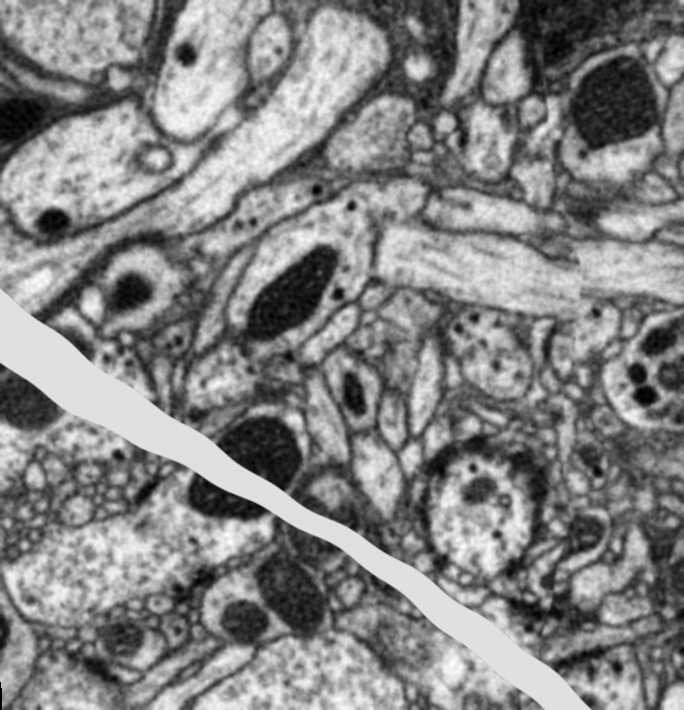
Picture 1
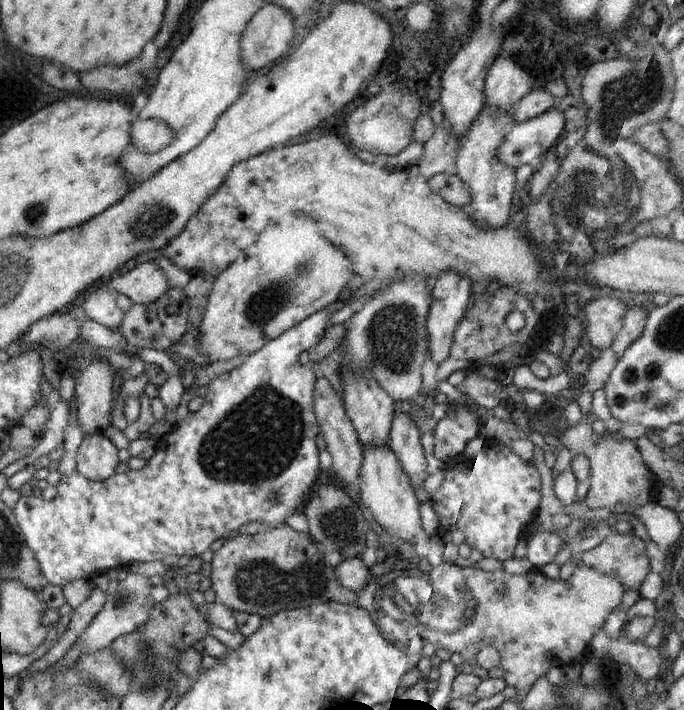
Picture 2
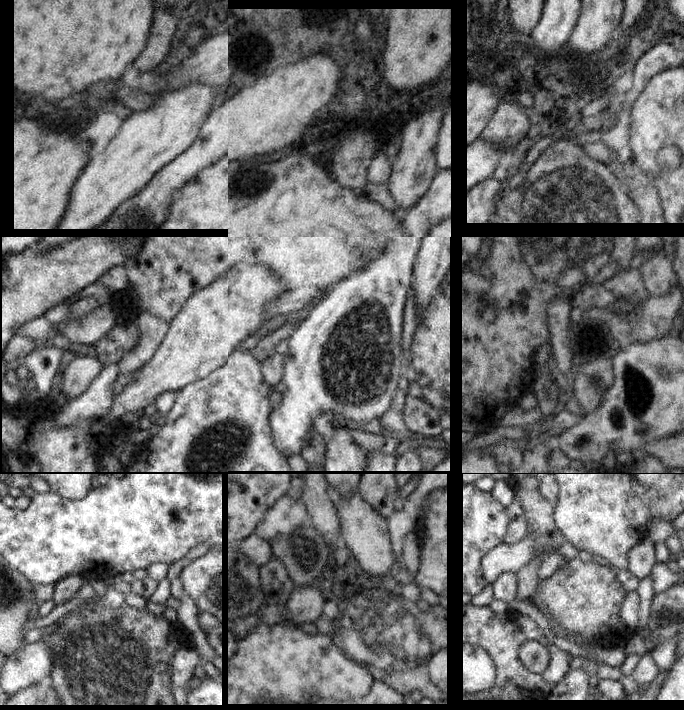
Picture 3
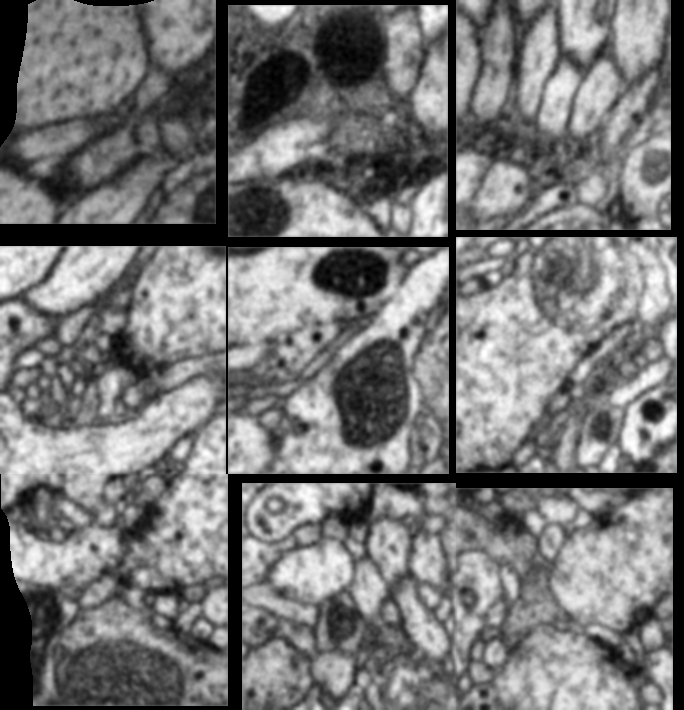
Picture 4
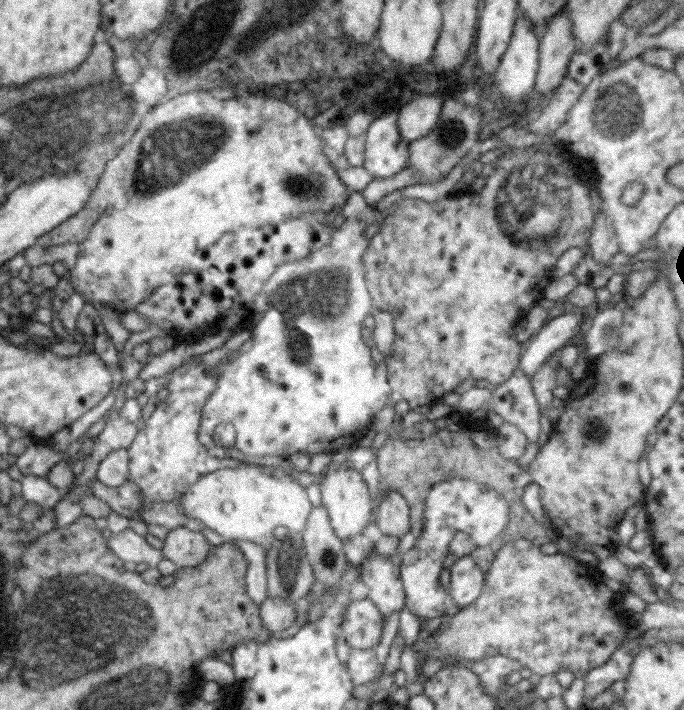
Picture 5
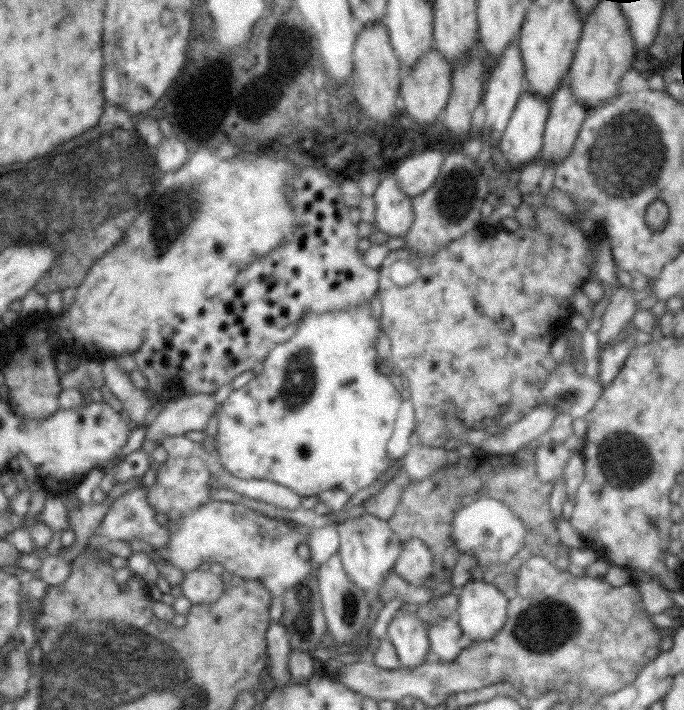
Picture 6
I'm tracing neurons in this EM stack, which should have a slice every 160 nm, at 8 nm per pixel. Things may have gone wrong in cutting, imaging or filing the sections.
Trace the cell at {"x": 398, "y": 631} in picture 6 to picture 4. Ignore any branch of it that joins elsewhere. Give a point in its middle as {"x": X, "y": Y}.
{"x": 421, "y": 626}

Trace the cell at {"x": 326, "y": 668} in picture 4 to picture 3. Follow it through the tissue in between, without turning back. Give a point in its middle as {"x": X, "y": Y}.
{"x": 305, "y": 605}

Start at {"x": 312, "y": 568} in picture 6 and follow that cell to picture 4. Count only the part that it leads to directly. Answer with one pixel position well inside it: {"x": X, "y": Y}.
{"x": 313, "y": 573}

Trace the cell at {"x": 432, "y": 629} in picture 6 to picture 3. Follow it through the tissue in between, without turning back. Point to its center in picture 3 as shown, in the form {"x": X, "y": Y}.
{"x": 472, "y": 521}

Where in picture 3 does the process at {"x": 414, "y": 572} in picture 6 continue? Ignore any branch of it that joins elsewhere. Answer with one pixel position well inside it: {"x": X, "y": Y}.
{"x": 378, "y": 484}

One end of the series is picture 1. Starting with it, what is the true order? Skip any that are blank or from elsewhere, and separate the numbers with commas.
1, 2, 3, 4, 5, 6

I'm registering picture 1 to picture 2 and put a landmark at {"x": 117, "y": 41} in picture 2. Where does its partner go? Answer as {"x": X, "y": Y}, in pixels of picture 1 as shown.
{"x": 102, "y": 68}

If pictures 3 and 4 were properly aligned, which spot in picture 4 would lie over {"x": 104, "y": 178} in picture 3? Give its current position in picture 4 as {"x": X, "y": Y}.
{"x": 110, "y": 197}

